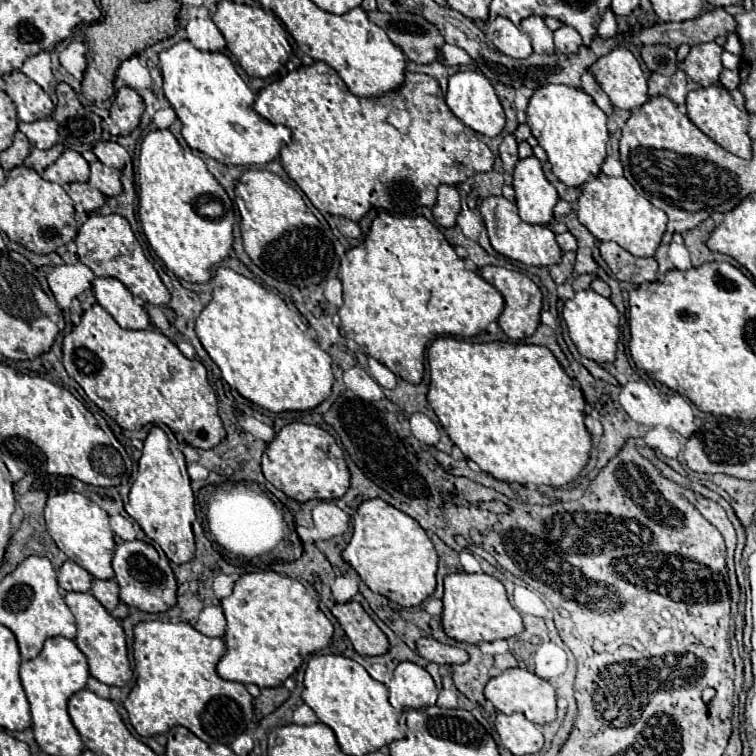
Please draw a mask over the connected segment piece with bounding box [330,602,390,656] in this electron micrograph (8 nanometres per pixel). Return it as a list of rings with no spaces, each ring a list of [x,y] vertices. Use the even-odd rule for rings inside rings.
[[[358,602],[334,604],[332,610],[334,618],[344,628],[346,636],[350,638],[354,650],[360,656],[380,656],[386,654],[390,644],[384,632],[376,626],[376,622],[366,614],[366,610]]]

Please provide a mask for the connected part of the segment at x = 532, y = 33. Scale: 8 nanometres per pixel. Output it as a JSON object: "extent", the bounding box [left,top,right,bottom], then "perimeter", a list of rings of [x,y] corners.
{"extent":[520,16,554,54],"perimeter":[[[530,16],[530,18],[522,20],[520,30],[532,38],[532,48],[536,54],[552,54],[554,52],[552,32],[540,16]]]}

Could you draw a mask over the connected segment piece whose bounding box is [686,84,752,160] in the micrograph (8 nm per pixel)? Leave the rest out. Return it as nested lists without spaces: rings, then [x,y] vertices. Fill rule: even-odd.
[[[720,84],[710,86],[710,88],[698,88],[688,92],[686,96],[686,108],[688,108],[688,118],[708,136],[712,138],[716,144],[720,144],[724,150],[750,160],[752,158],[752,140],[748,136],[748,114],[740,108],[736,108],[732,96],[728,94],[726,88],[722,88]]]

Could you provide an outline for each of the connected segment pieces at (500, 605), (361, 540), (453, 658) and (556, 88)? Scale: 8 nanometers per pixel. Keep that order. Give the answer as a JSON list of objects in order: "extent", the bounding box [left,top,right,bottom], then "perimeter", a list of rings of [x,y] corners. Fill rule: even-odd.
[{"extent":[442,572,524,644],"perimeter":[[[456,572],[444,578],[444,612],[442,612],[442,626],[444,632],[464,644],[480,644],[480,642],[494,642],[498,638],[512,638],[518,636],[524,626],[520,614],[508,602],[504,584],[494,576],[484,572],[468,574]]]},{"extent":[342,498,436,608],"perimeter":[[[374,498],[358,506],[352,516],[352,540],[342,552],[362,582],[376,594],[382,594],[404,608],[418,606],[436,590],[436,550],[422,526],[408,514],[396,510],[388,502]]]},{"extent":[416,638,468,664],"perimeter":[[[420,638],[416,642],[416,650],[424,660],[436,662],[436,664],[464,664],[464,662],[468,662],[466,650],[448,646],[448,644],[440,644],[432,638]]]},{"extent":[526,84,608,188],"perimeter":[[[546,84],[534,90],[526,116],[526,124],[530,126],[532,136],[548,154],[552,172],[560,182],[572,188],[580,188],[582,184],[600,174],[600,166],[606,158],[608,148],[608,118],[582,88]]]}]

